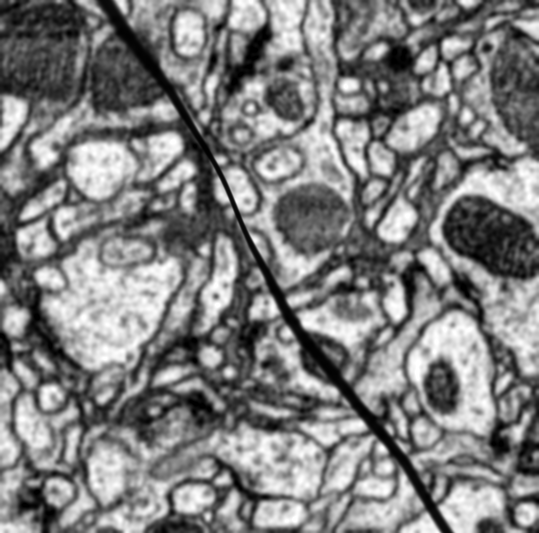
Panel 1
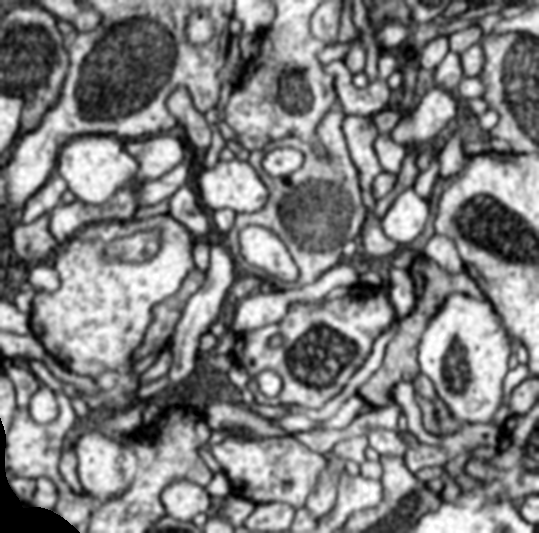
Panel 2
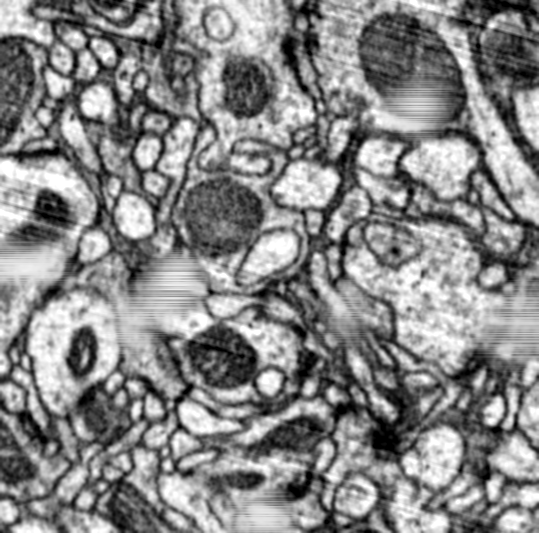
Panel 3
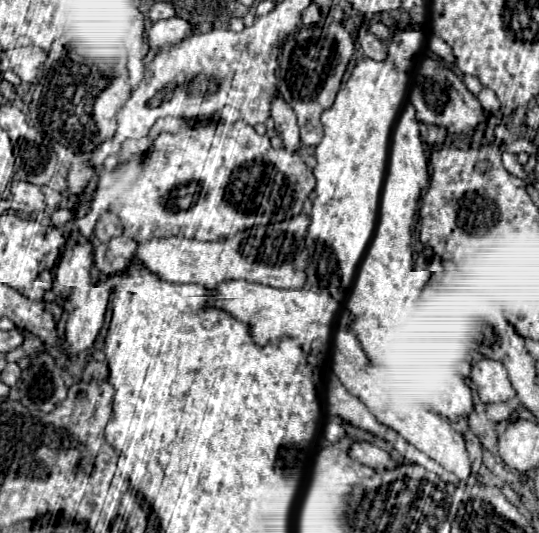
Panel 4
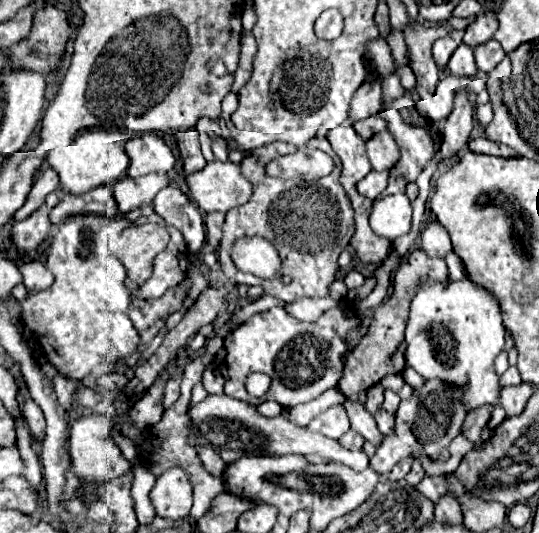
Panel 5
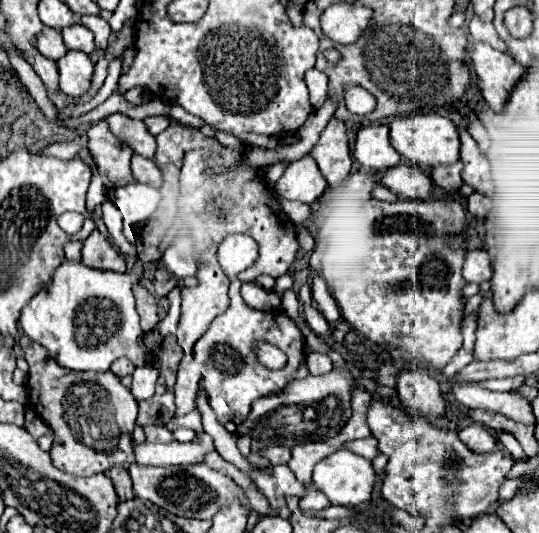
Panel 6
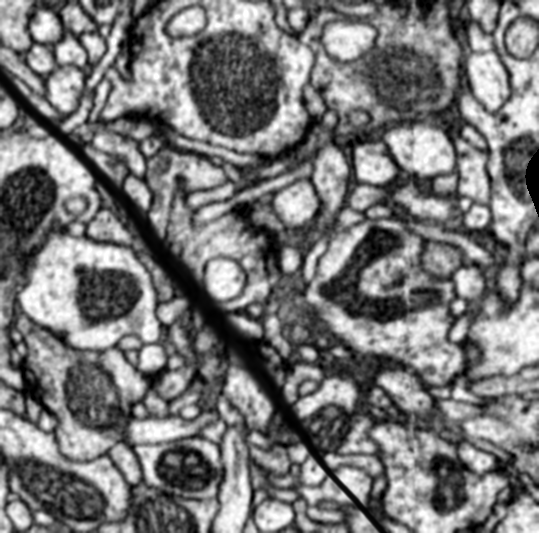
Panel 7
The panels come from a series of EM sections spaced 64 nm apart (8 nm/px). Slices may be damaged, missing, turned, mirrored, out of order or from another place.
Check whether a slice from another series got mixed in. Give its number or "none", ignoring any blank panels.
4

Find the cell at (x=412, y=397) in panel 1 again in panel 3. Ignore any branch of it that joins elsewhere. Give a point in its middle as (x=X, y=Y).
(x=116, y=381)

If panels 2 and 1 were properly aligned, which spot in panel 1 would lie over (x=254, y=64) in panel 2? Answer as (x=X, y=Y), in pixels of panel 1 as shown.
(x=243, y=71)

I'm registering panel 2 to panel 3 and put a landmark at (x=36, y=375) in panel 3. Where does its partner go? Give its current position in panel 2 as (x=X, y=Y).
(x=502, y=375)

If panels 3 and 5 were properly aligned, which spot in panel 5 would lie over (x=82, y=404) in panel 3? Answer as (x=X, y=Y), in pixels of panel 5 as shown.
(x=445, y=406)

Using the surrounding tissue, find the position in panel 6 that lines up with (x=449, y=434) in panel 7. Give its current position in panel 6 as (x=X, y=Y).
(x=451, y=418)

